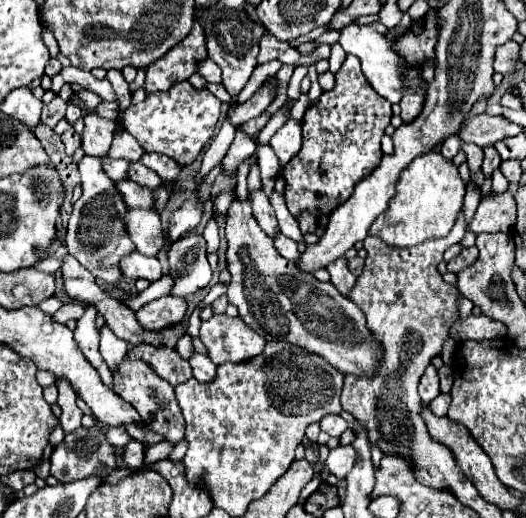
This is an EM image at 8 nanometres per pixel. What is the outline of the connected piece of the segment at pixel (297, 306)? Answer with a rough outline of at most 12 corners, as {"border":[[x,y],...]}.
{"border":[[250,199],[226,213],[228,303],[342,373],[382,347],[332,283],[284,259]]}

